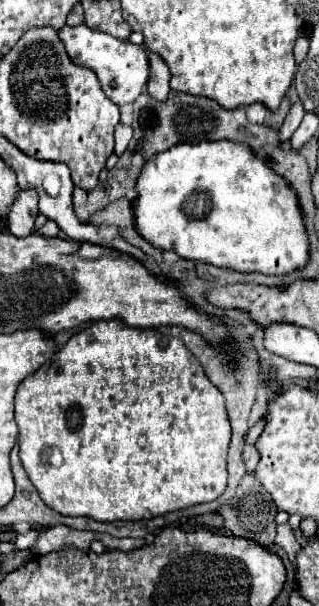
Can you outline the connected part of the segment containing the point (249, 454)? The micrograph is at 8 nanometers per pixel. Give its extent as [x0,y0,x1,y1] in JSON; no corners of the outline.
[243,445,259,473]

